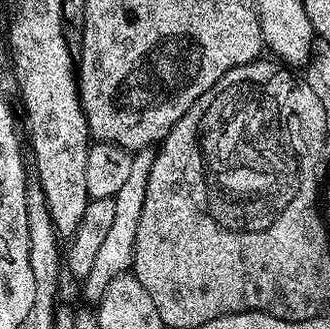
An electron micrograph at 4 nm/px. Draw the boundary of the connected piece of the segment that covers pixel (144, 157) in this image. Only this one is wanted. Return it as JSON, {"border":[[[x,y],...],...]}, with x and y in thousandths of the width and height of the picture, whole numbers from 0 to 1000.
{"border":[[[464,447],[427,450],[400,471],[400,520],[388,544],[352,578],[345,602],[345,657],[327,714],[291,772],[291,796],[279,796],[279,821],[255,842],[261,900],[276,918],[309,909],[315,881],[327,881],[327,857],[355,839],[379,839],[397,824],[406,796],[406,751],[412,748],[412,696],[424,690],[424,638],[436,638],[436,578],[448,578],[448,529],[461,529],[461,492],[470,453]]]}

